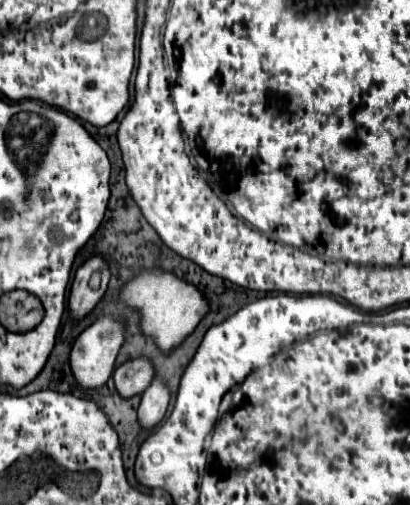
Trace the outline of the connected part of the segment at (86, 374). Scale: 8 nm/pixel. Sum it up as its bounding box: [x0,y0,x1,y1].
[70,317,124,389]

